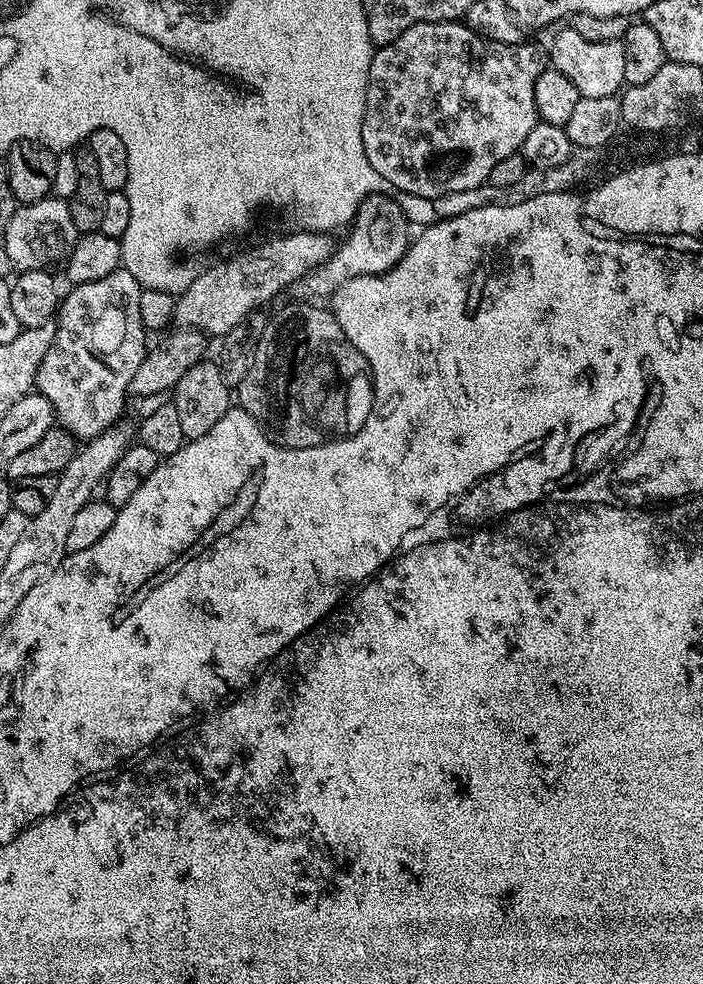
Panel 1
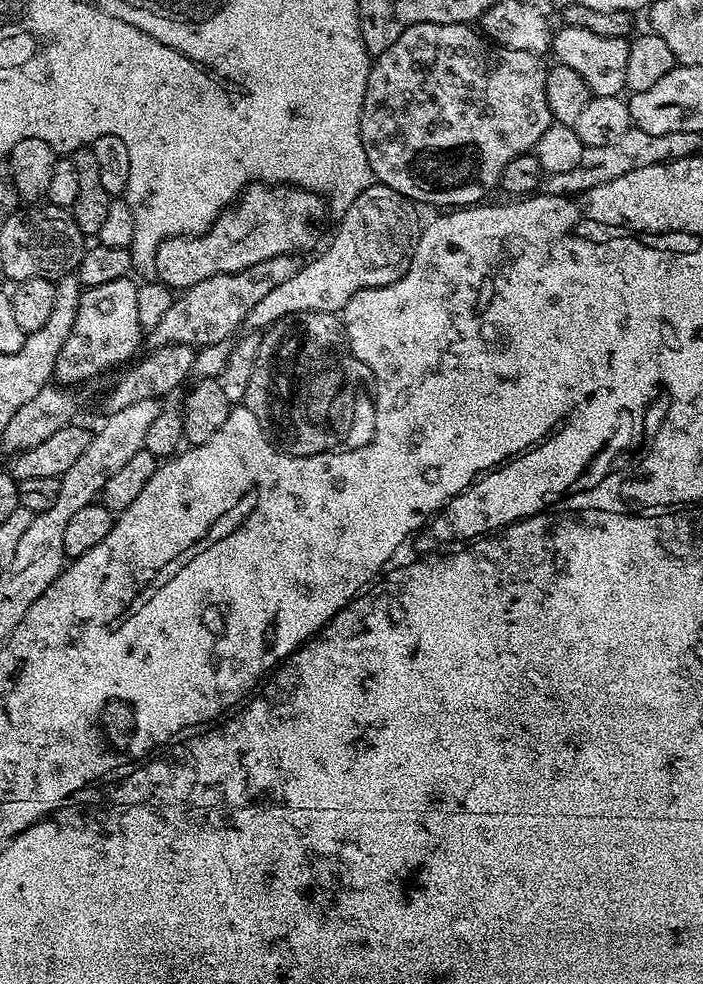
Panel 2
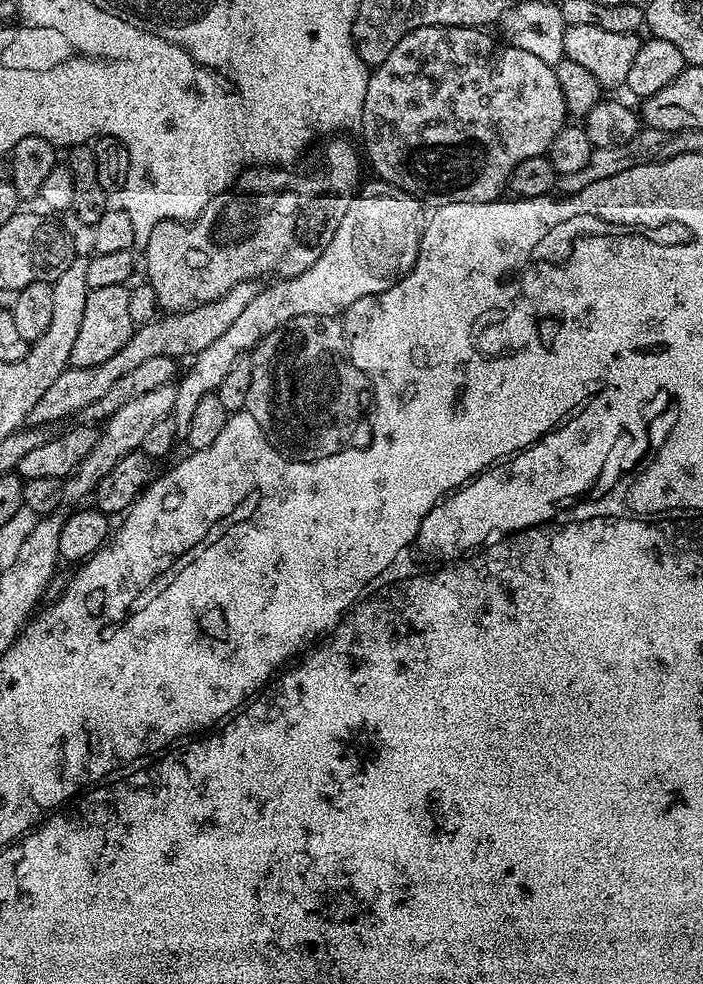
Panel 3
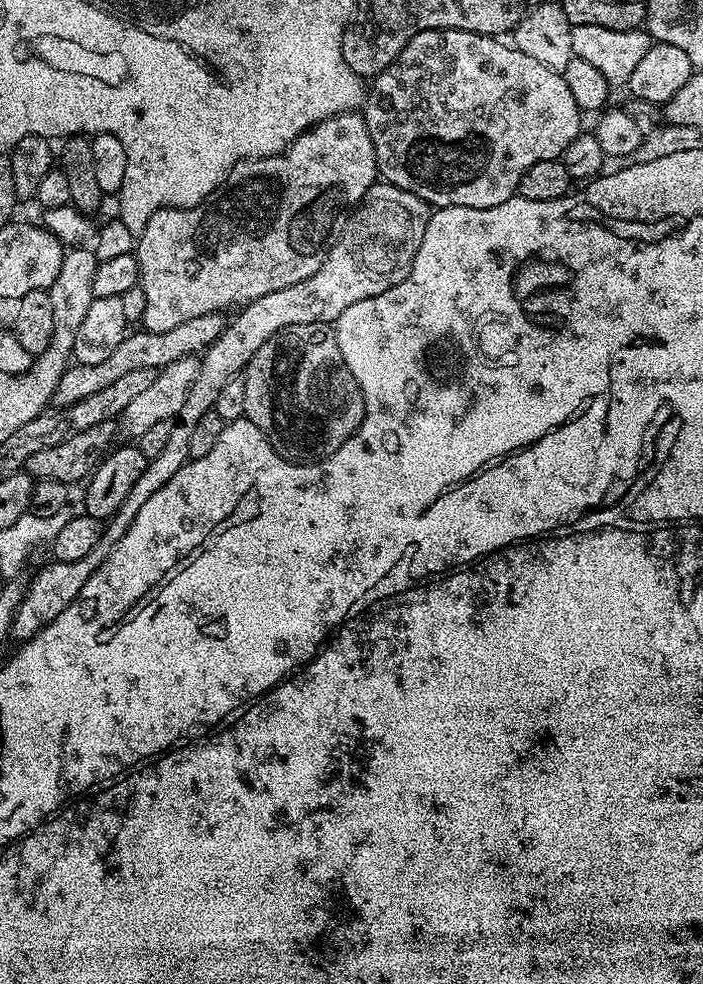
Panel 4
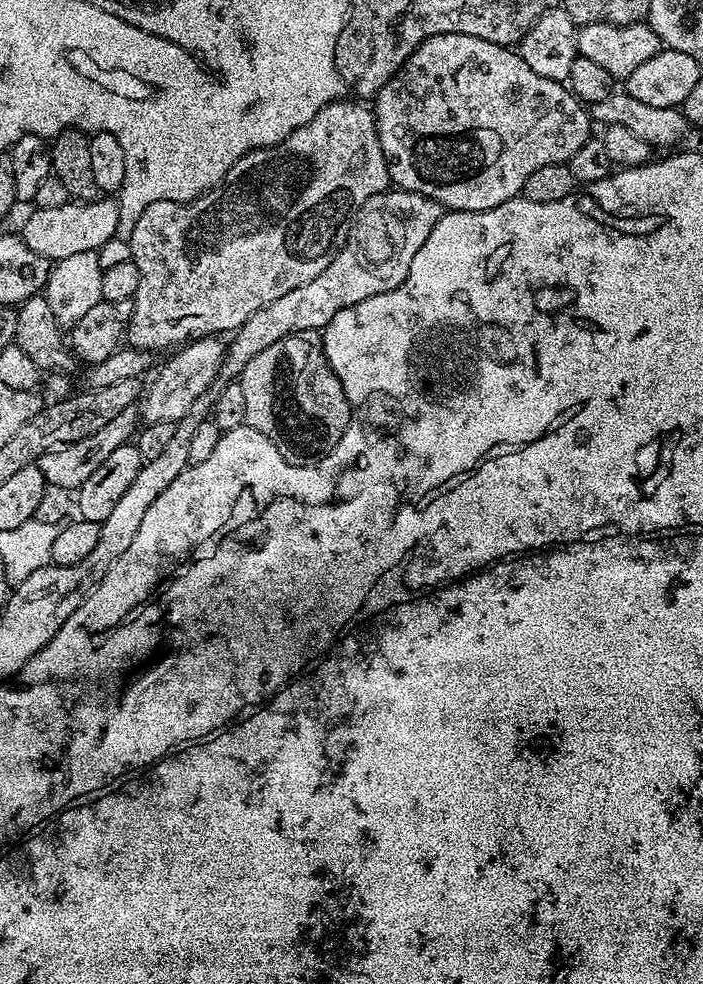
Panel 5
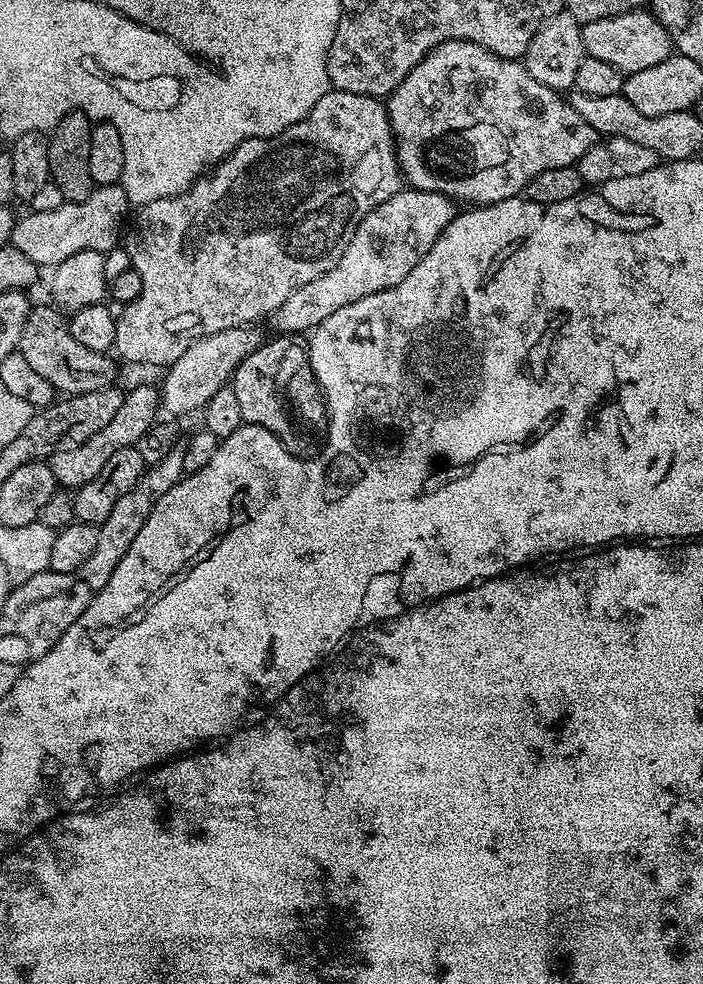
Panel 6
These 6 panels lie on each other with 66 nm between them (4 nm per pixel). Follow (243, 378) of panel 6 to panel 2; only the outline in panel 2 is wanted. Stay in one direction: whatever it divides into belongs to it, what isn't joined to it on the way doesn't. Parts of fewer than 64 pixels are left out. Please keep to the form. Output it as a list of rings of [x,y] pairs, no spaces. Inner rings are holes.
[[[299,312],[298,314],[283,316],[278,322],[271,324],[263,335],[261,335],[258,358],[254,362],[254,374],[250,374],[250,386],[246,386],[246,394],[244,395],[242,404],[243,407],[252,411],[254,418],[258,418],[258,422],[263,426],[264,431],[268,433],[268,439],[280,451],[286,452],[290,456],[313,456],[314,454],[331,452],[343,445],[340,443],[343,442],[344,435],[351,430],[352,419],[356,416],[356,391],[359,390],[360,383],[364,379],[367,381],[369,376],[368,367],[353,354],[351,348],[348,346],[347,339],[344,335],[344,326],[339,315],[330,312]]]

